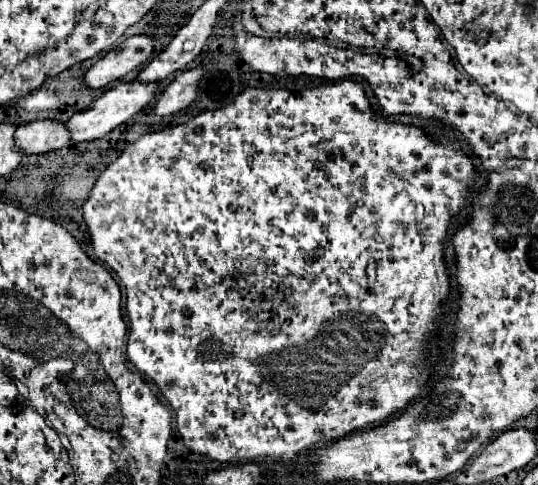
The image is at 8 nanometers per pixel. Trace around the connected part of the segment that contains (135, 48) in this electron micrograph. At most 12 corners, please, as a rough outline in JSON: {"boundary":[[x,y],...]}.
{"boundary":[[135,35],[101,57],[83,77],[103,89],[141,67],[155,41]]}

